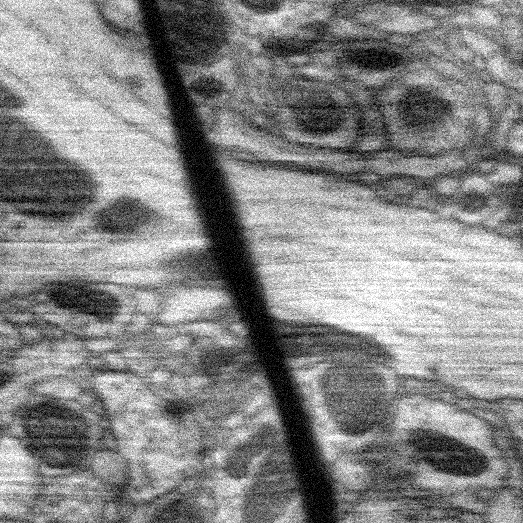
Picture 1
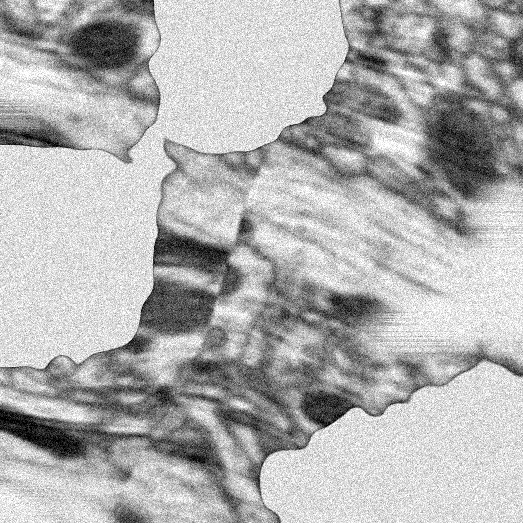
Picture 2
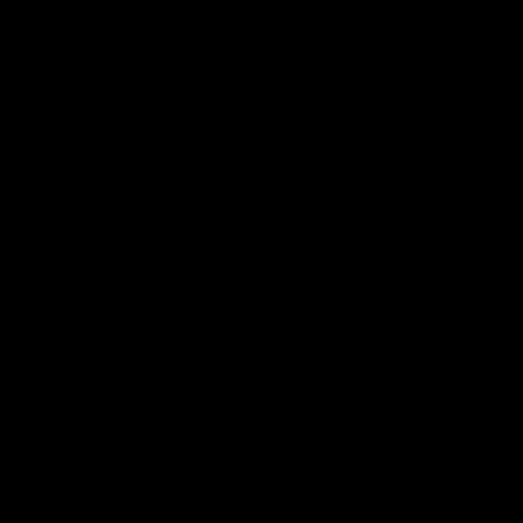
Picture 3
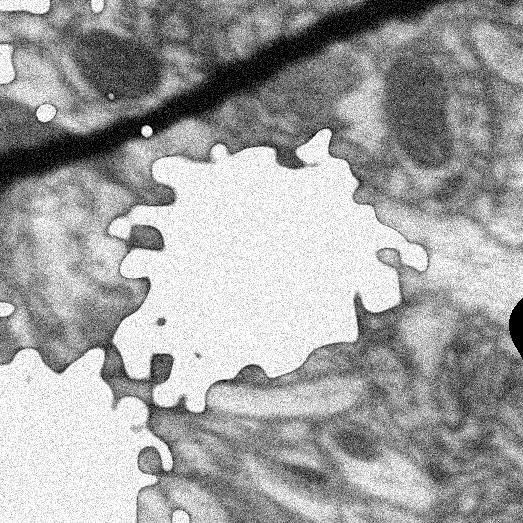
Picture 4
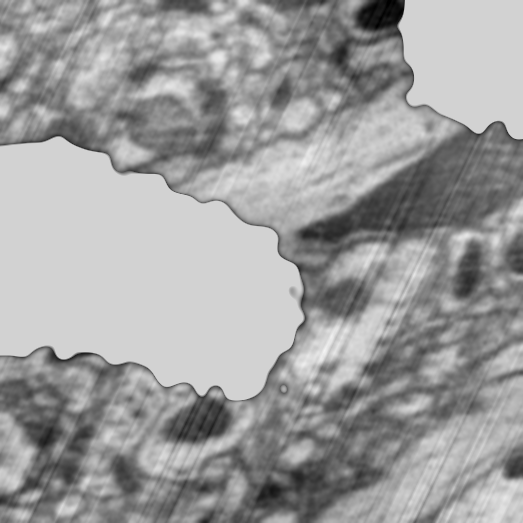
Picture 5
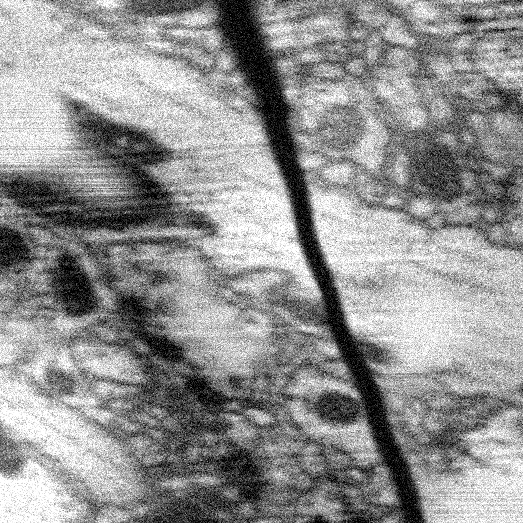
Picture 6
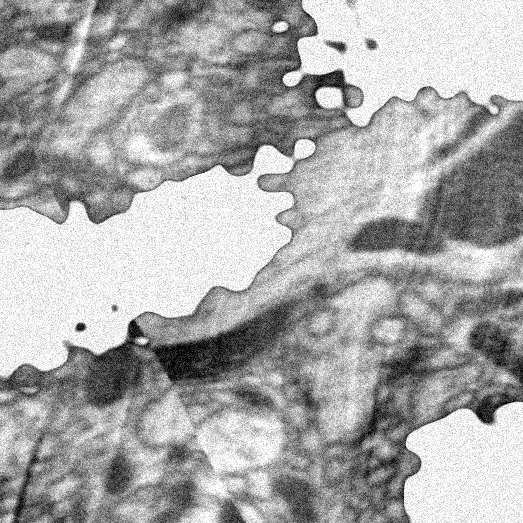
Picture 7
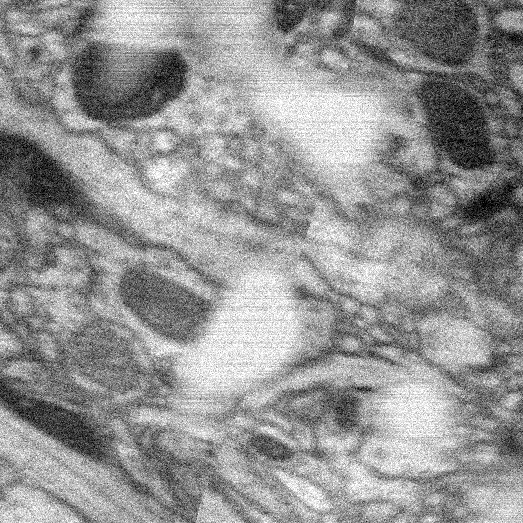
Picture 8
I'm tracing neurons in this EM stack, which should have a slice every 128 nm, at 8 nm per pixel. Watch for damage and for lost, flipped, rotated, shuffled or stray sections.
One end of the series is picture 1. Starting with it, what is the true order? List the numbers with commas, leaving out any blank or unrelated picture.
1, 7, 6, 5, 2, 4, 8

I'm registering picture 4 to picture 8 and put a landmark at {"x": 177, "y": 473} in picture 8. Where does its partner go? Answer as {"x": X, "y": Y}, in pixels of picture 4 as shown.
{"x": 179, "y": 445}

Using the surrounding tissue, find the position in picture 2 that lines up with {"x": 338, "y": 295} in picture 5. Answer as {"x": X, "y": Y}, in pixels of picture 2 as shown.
{"x": 186, "y": 309}

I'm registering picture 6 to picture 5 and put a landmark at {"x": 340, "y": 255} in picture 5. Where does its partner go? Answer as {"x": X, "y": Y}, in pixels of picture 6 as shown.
{"x": 204, "y": 246}

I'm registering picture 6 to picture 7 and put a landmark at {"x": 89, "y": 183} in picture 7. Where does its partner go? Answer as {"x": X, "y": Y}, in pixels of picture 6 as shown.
{"x": 410, "y": 170}

